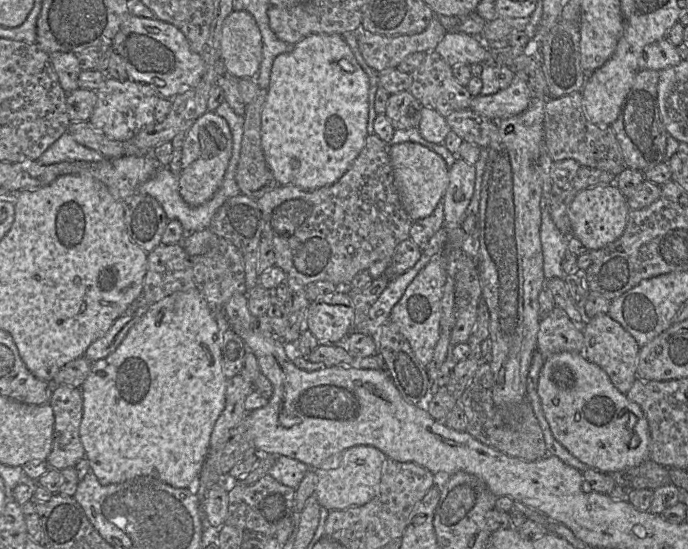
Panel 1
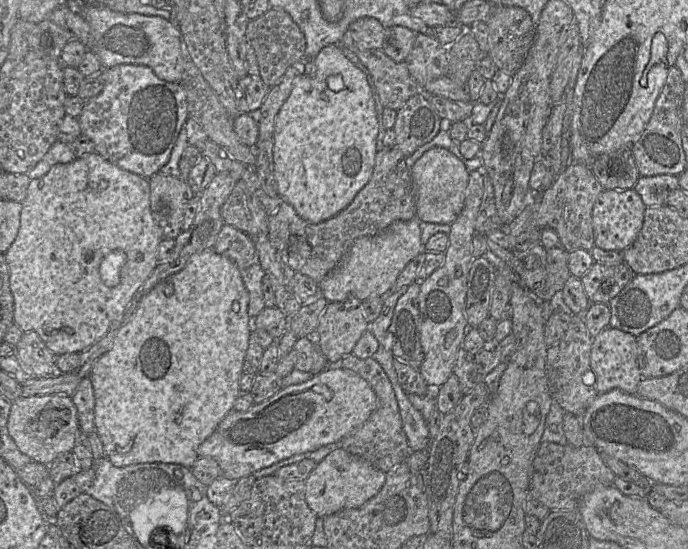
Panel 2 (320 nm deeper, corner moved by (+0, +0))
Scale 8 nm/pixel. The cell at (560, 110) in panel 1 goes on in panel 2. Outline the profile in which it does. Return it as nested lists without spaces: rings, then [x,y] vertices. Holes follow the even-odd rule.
[[[631,146],[599,155],[590,169],[604,190],[631,189],[640,177]]]

